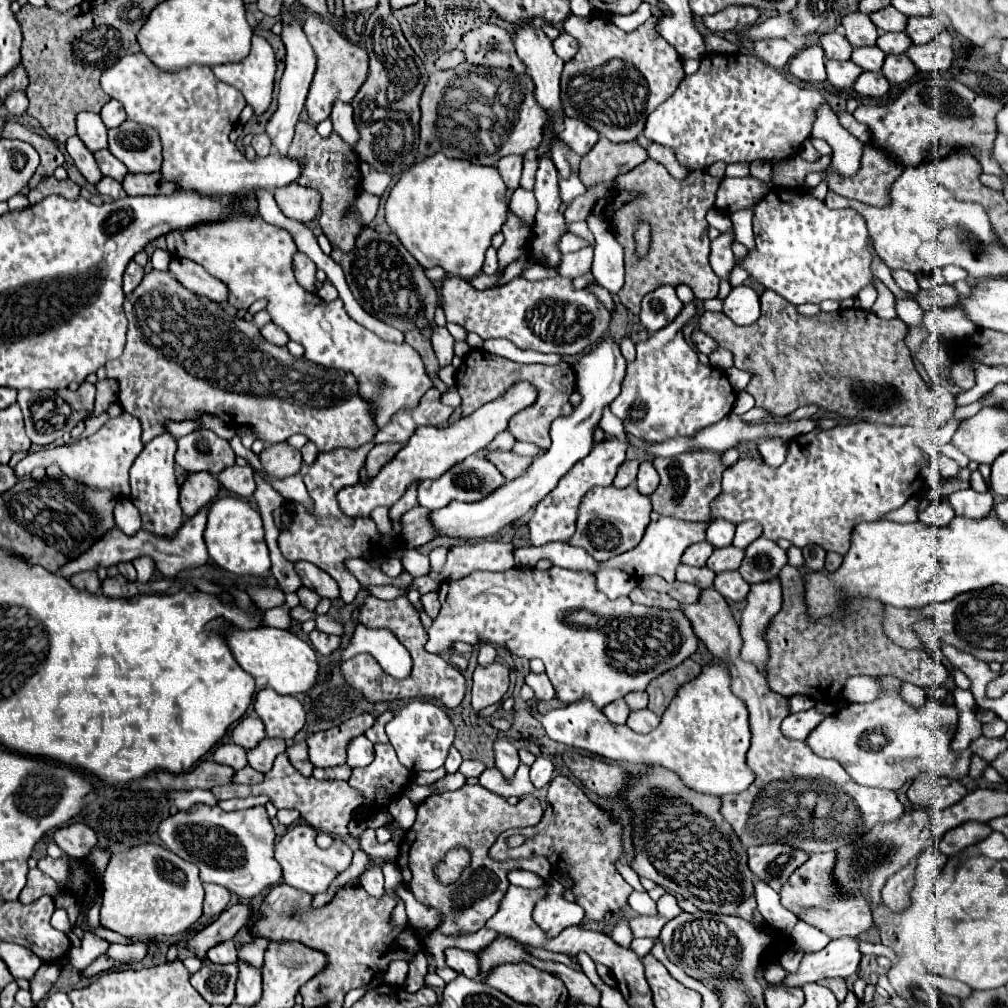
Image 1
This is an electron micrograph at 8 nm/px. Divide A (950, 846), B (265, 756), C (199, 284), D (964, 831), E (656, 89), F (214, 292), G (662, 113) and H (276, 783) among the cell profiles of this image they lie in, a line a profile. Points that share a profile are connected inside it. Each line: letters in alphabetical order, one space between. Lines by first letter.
A D
B
C F
E
G
H

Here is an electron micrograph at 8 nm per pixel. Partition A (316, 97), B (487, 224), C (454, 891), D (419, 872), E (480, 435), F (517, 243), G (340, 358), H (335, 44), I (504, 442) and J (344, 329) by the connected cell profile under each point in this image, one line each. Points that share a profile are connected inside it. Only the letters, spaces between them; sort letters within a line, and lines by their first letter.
A H
B
C D
E
F
G J
I

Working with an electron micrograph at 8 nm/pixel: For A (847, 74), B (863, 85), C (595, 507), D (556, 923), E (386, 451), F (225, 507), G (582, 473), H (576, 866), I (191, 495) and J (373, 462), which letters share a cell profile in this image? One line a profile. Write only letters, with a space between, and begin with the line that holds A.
A
B
C
D
E J
F
G
H
I

